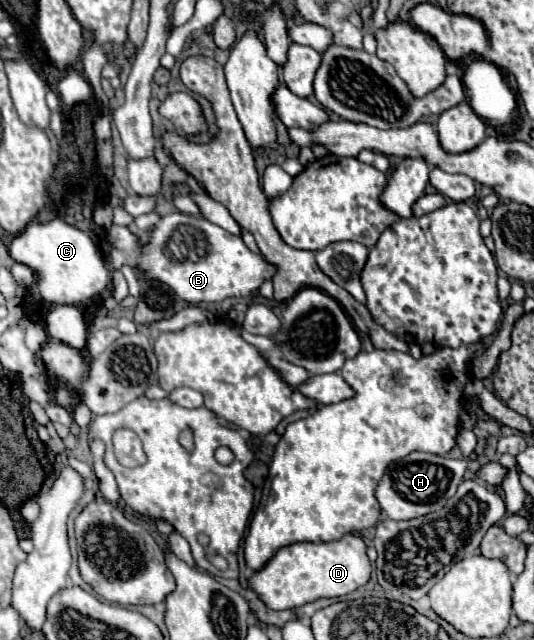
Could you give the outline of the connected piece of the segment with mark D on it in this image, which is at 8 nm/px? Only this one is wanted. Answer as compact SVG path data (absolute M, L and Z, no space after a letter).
M346 534L336 542L314 544L296 542L280 548L260 570L256 570L248 584L258 598L272 610L288 610L304 606L318 598L336 598L354 592L370 578L370 560L366 556L366 544L360 536Z

